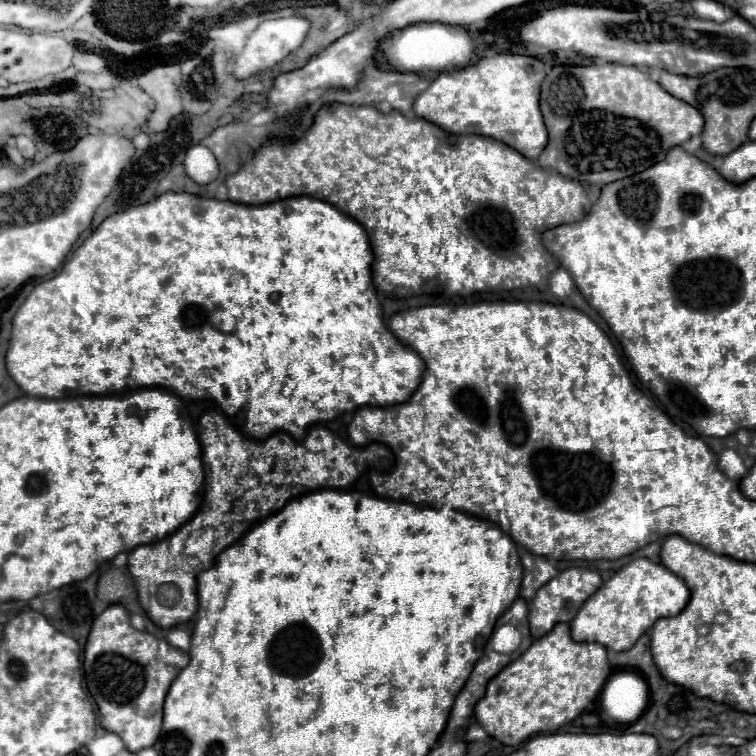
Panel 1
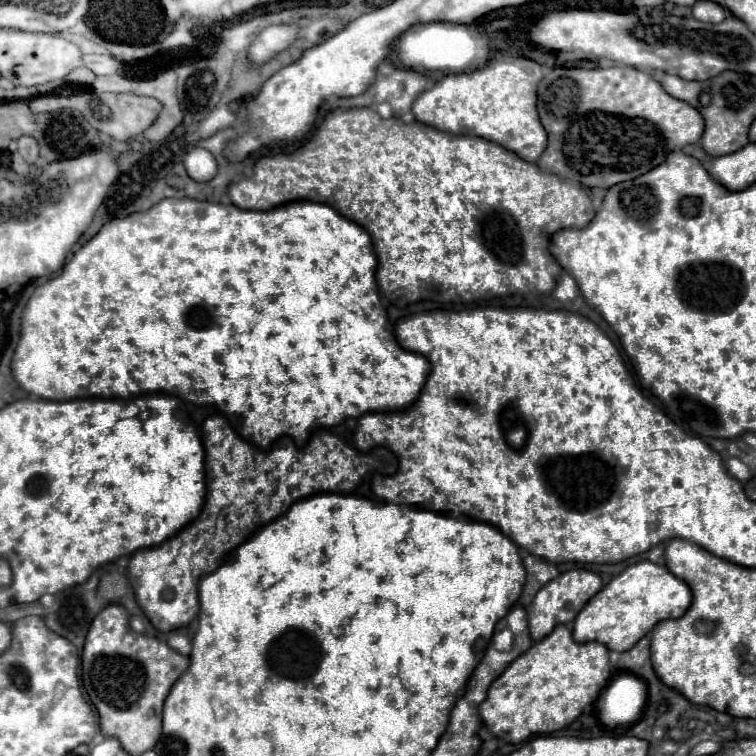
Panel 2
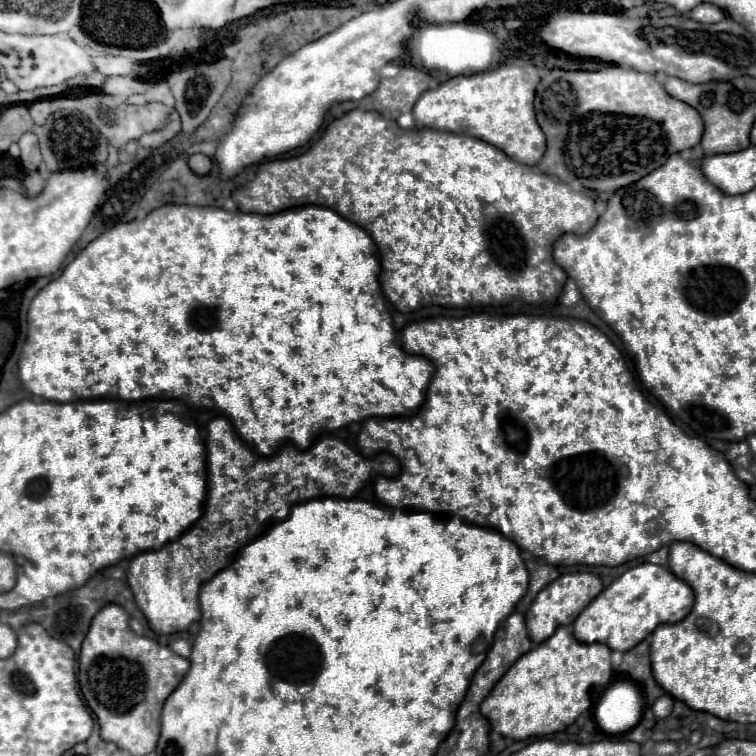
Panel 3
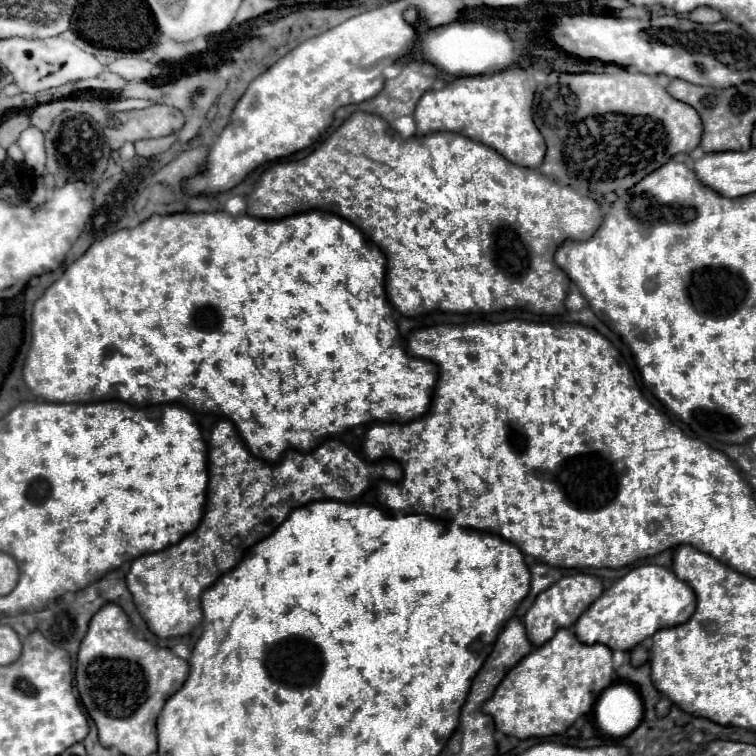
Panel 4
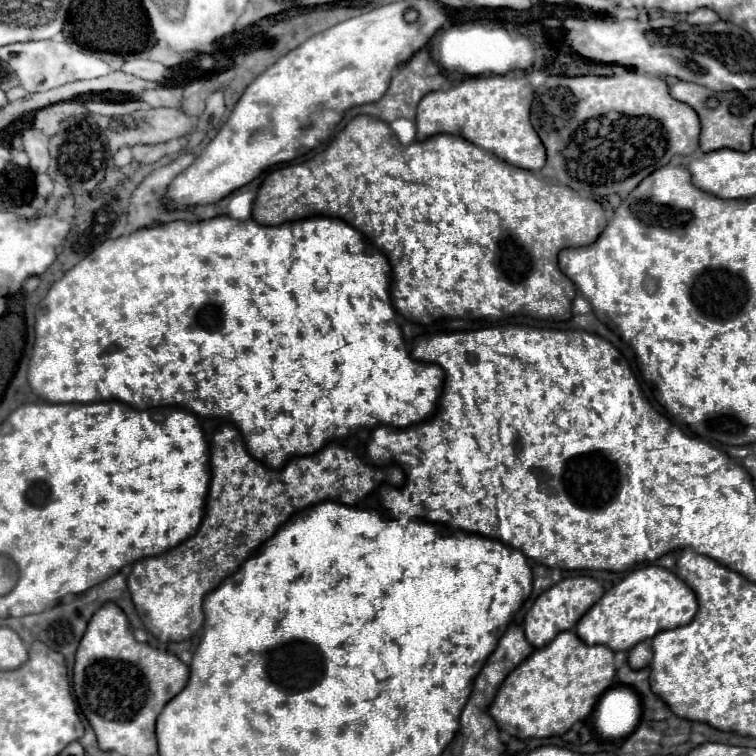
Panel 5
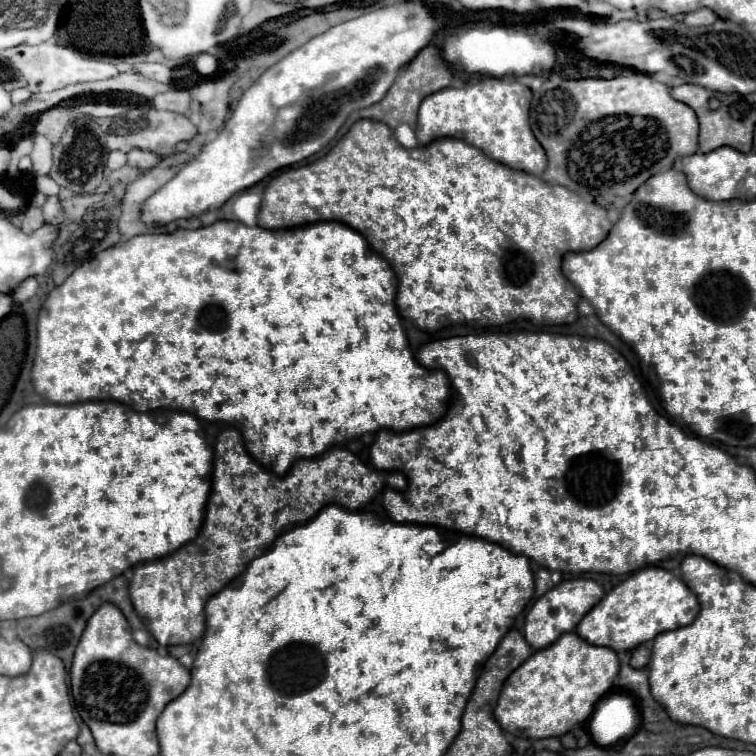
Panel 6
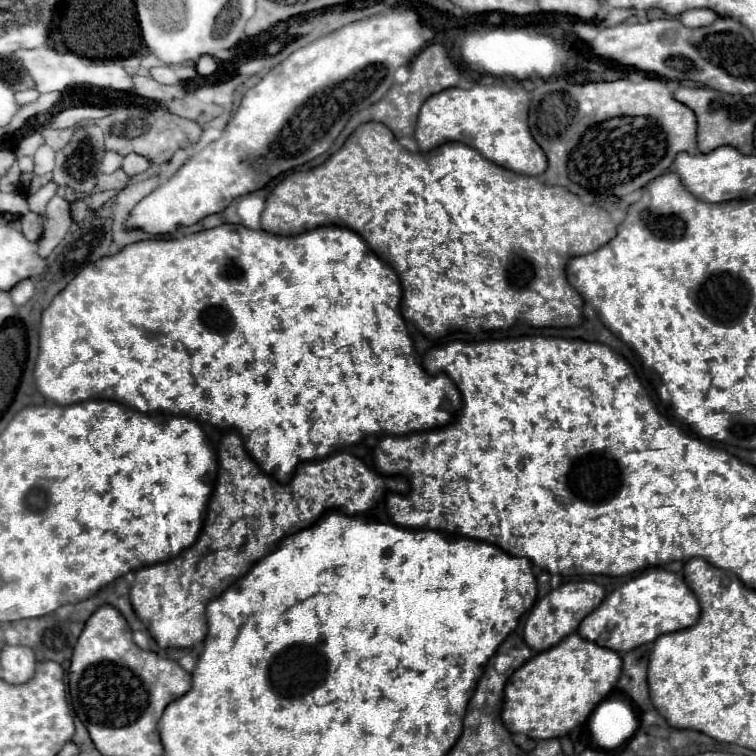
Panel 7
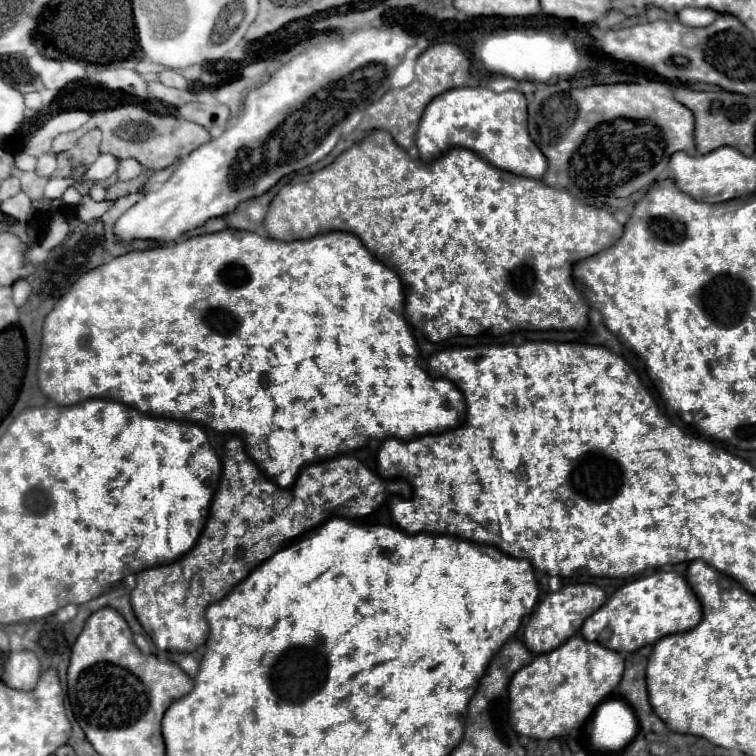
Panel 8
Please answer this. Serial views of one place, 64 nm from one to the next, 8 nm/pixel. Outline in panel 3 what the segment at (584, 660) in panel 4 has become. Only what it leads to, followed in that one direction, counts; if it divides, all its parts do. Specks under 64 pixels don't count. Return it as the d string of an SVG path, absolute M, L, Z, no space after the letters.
M560 626L546 642L520 656L496 682L480 704L490 728L512 740L548 736L568 728L588 710L612 680L610 648L604 644L580 644L570 628Z

